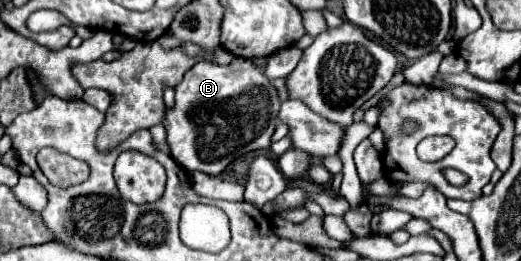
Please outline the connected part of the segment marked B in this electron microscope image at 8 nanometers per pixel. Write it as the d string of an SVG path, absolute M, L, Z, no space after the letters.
M234 58L228 66L216 66L210 62L196 62L176 88L176 104L172 110L166 110L164 128L168 132L168 144L172 158L186 170L220 174L224 168L252 150L268 150L270 136L276 128L276 114L280 108L278 94L270 80L252 66L252 60Z

